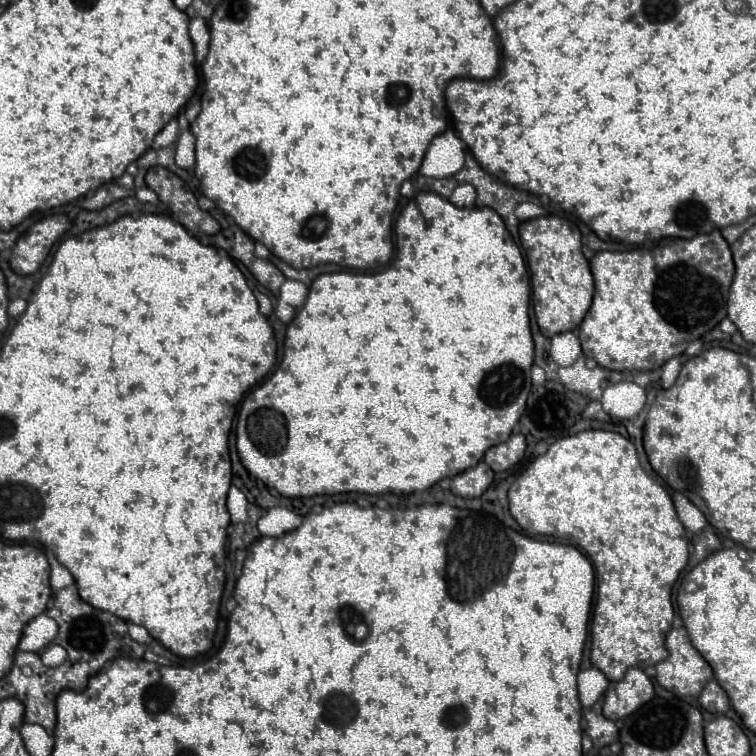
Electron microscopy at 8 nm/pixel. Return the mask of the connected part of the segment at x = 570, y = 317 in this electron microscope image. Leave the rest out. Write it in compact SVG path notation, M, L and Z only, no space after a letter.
M540 216L526 220L520 226L520 244L532 274L532 304L544 336L578 328L594 296L592 272L588 268L588 260L582 254L582 234L578 226L572 226L572 222L560 216Z

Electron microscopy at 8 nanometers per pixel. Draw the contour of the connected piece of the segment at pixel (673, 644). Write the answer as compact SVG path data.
M672 628L666 634L666 648L668 658L656 664L658 684L676 696L700 696L714 672L692 646L686 628Z

